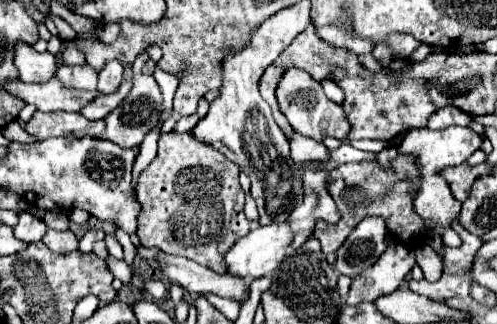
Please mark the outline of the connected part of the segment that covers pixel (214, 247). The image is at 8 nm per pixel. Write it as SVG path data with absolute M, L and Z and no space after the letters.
M169 132L159 138L159 152L155 160L139 176L137 200L141 204L141 212L137 216L137 236L143 246L157 248L171 256L191 258L221 274L225 272L225 250L229 250L239 238L243 238L251 230L251 222L243 214L245 194L239 184L239 166L235 166L211 146L195 140L189 132Z

